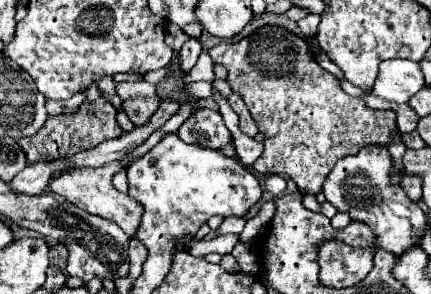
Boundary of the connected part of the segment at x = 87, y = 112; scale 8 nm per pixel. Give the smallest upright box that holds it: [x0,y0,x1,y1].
[17,98,123,164]

